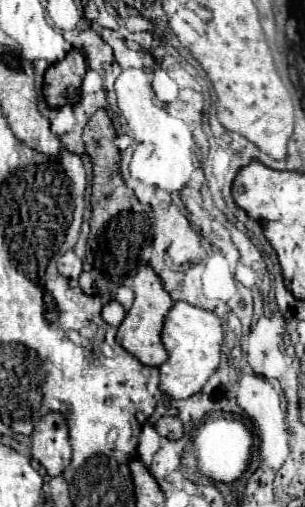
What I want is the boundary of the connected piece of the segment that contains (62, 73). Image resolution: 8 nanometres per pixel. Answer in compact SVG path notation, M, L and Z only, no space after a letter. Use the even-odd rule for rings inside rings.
M73 48L67 52L63 60L49 66L45 72L43 94L51 108L73 104L81 94L81 80L87 72L87 62L81 50Z

